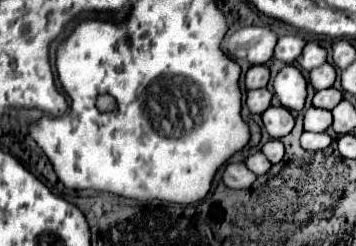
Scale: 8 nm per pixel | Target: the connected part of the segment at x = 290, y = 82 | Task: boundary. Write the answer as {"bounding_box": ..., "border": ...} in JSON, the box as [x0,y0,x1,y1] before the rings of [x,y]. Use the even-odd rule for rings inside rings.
{"bounding_box":[273,65,307,111],"border":[[[285,65],[273,81],[273,93],[289,111],[301,111],[307,99],[307,79],[297,67]]]}

